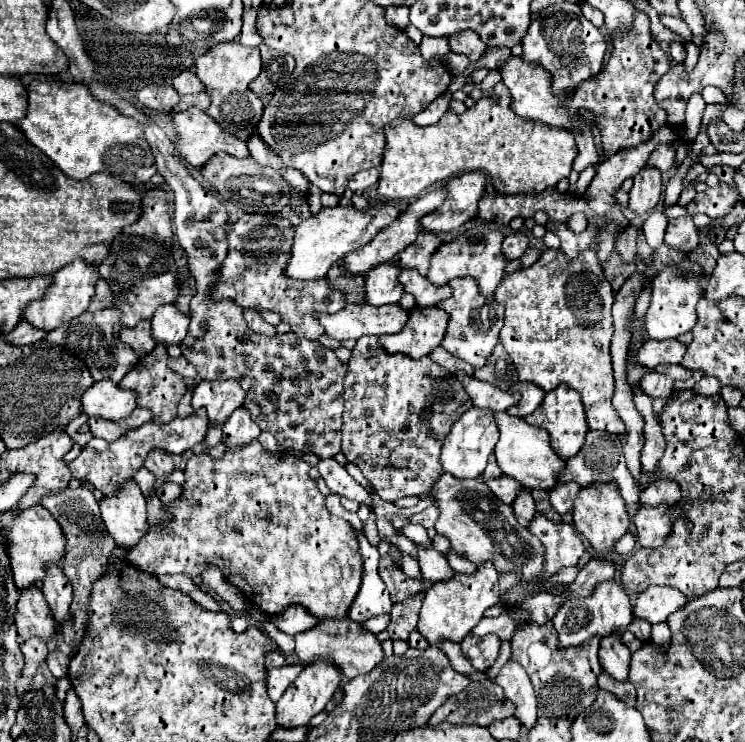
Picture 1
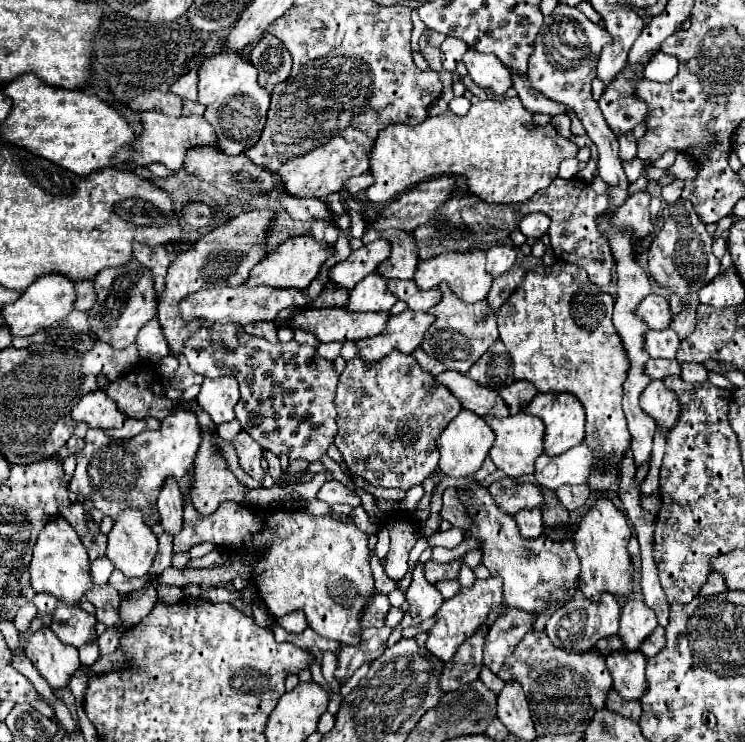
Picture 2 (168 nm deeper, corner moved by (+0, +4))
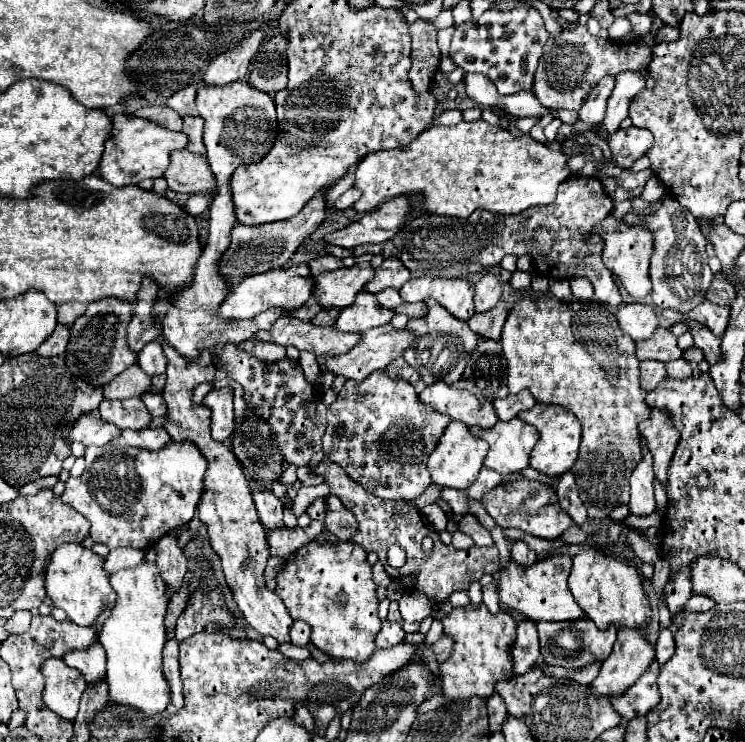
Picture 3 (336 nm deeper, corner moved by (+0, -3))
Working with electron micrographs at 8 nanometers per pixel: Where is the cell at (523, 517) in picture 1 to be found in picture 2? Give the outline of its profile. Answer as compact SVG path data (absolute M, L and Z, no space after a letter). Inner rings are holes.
M522 510L514 516L518 528L520 528L520 534L528 538L536 538L544 532L544 526L542 526L542 514L538 510Z

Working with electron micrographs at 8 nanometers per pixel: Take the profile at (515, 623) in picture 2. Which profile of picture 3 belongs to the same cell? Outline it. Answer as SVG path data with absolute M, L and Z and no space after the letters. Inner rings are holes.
M530 619L518 621L516 629L516 641L510 647L510 659L512 659L512 677L522 675L528 671L538 661L538 635L536 635L536 625Z

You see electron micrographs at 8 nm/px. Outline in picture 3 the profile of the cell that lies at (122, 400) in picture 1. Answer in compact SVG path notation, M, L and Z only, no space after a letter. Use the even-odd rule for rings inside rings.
M96 411L84 413L76 419L68 437L82 445L106 445L108 441L120 437L120 429L112 423L106 423Z

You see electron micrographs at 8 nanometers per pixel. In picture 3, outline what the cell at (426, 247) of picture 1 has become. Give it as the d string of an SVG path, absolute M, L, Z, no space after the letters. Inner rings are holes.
M388 257L384 259L384 263L376 269L376 275L372 281L366 283L366 291L370 293L378 293L382 289L400 289L406 281L410 279L410 271L400 263L400 259L396 257Z

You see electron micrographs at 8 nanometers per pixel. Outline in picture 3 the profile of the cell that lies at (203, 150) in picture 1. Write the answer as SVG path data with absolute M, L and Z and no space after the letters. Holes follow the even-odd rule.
M114 115L114 129L112 139L106 143L102 161L100 161L100 175L108 179L108 183L120 187L130 183L140 183L142 179L162 177L170 165L170 155L176 149L184 149L188 145L186 133L176 133L166 127L156 125L150 119L134 117L134 115Z

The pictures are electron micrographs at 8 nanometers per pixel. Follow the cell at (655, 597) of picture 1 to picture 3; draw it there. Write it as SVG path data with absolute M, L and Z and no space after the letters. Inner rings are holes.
M620 629L618 631L618 639L614 643L614 649L610 653L610 657L602 663L598 677L592 681L592 689L598 691L598 695L620 695L626 691L626 687L630 687L646 669L648 665L654 661L654 647L652 643L646 639L646 635L642 631L634 631L634 629Z

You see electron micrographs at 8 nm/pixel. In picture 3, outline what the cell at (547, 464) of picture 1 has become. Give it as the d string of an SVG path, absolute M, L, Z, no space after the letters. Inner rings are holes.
M518 417L512 421L498 421L494 427L470 427L470 431L488 441L490 451L484 459L488 469L498 473L518 473L530 467L530 453L538 443L536 427L520 421Z

